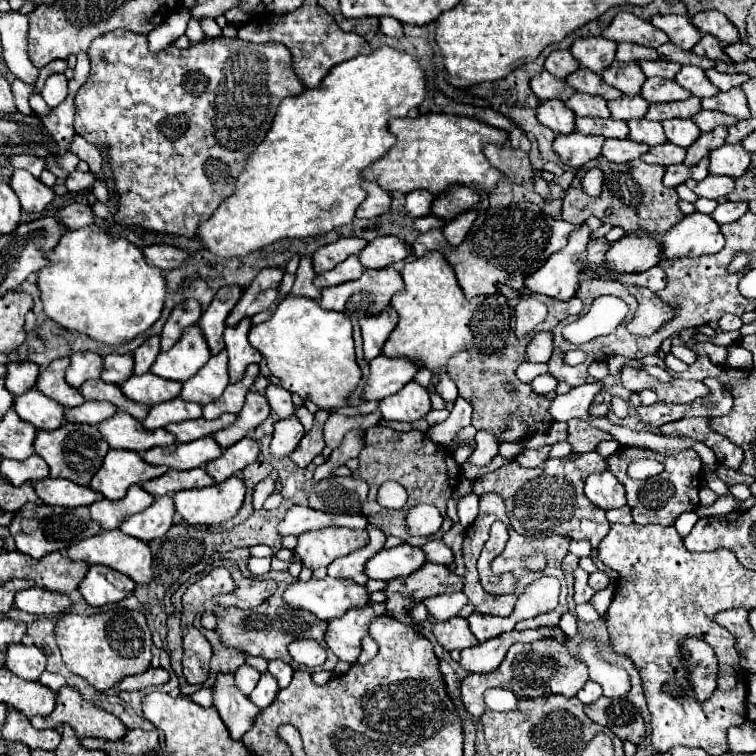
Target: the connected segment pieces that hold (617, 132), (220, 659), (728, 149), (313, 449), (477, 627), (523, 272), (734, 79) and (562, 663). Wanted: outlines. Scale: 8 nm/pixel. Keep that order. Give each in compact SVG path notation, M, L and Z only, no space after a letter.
M577 118L577 132L603 138L625 138L629 134L627 122L613 118Z
M200 615L196 616L193 625L213 646L213 655L210 661L211 674L215 676L217 672L235 672L241 664L245 664L245 656L241 656L241 660L239 660L241 652L237 652L235 648L225 648L225 644L221 644L221 638L216 632L204 629L200 623Z
M723 144L709 154L709 174L739 178L749 166L751 154L741 144Z
M319 410L315 414L315 422L313 422L313 428L301 438L301 442L297 444L297 448L289 454L289 458L299 466L299 468L307 468L311 464L311 460L321 454L321 450L325 448L325 442L323 442L323 424L327 420L329 412L323 412Z
M474 612L469 616L469 624L471 624L475 638L479 642L485 642L485 640L491 640L491 638L507 632L507 630L513 630L513 626L517 624L517 618L513 614L499 618L499 616L485 616L485 614Z
M511 204L481 212L465 240L455 248L445 242L441 230L429 230L421 234L413 246L415 258L421 258L425 256L425 252L431 250L443 252L445 260L449 260L451 268L455 270L457 282L461 284L465 298L471 300L479 294L495 294L497 284L507 284L515 290L523 290L523 280L535 270L539 270L551 254L559 252L567 244L567 238L573 228L573 224L553 220L541 210L523 210Z
M715 68L705 70L705 74L707 74L707 78L709 78L721 92L731 90L731 88L735 88L735 86L741 86L743 82L749 80L747 74L721 74L721 72L717 72Z
M543 638L543 640L531 642L531 644L513 644L509 648L505 660L501 662L501 666L489 674L465 676L461 682L461 700L463 700L465 710L471 716L479 718L487 710L483 694L489 688L505 688L505 690L511 690L519 698L541 698L541 696L549 696L549 694L575 696L587 680L589 680L589 674L587 674L585 664L579 664L569 654L567 646L563 646L551 638Z

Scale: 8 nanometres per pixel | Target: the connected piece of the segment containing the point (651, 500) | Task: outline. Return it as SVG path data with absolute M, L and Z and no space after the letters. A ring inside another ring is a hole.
M621 448L619 452L609 456L609 470L617 476L617 480L625 486L627 490L627 504L631 506L633 522L635 524L661 524L661 526L671 526L675 524L677 516L683 512L691 512L697 508L697 492L701 486L701 460L695 450L683 450L677 452L675 456L665 458L665 470L649 480L631 480L627 476L627 466L633 458L647 458L651 452L641 450L641 448Z

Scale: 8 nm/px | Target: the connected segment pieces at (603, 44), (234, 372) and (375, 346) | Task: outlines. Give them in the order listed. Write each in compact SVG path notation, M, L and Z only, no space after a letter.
M603 36L579 38L571 46L571 54L575 56L575 60L583 68L589 68L597 74L605 72L605 68L609 68L609 64L613 64L615 50L617 50L617 44L611 40L605 40Z
M251 318L241 320L233 328L225 328L225 350L229 352L229 380L235 384L237 380L243 378L245 368L249 364L259 364L261 354L249 344L247 334L251 330Z
M387 308L381 316L369 316L361 318L361 334L363 334L363 350L365 350L365 360L373 360L375 356L381 354L381 348L393 328L397 326L397 312L393 308Z

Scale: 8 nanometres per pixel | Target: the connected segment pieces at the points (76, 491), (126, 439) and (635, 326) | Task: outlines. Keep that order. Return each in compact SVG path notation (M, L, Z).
M43 478L39 482L33 484L37 496L49 504L49 506L63 506L63 508L71 508L71 506L89 506L97 500L103 500L103 496L95 490L91 490L89 486L79 486L73 484L71 480L63 480L63 478Z
M117 412L113 418L101 422L97 428L111 448L135 450L139 454L143 454L149 448L169 446L175 442L175 436L165 428L145 430L143 424L127 412Z
M629 288L629 290L639 302L639 308L633 320L627 324L631 334L651 336L651 332L657 332L665 322L673 320L674 309L665 302L661 302L661 298L655 296L651 290L645 290L645 288Z

